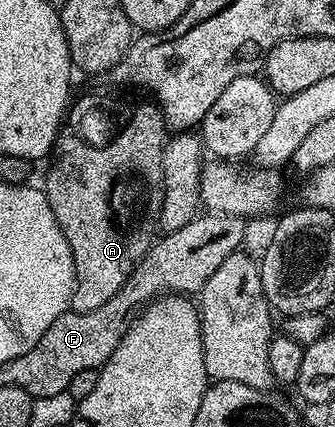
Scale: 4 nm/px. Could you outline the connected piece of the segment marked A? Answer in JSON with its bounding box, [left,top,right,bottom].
[44,103,168,313]

